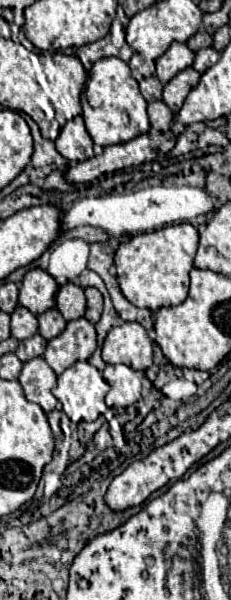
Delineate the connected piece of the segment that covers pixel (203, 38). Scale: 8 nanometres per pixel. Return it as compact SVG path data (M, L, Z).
M200 29L194 37L190 37L188 39L188 43L186 43L192 51L198 51L198 49L204 49L204 47L212 47L212 35L210 33L206 33L204 29Z

